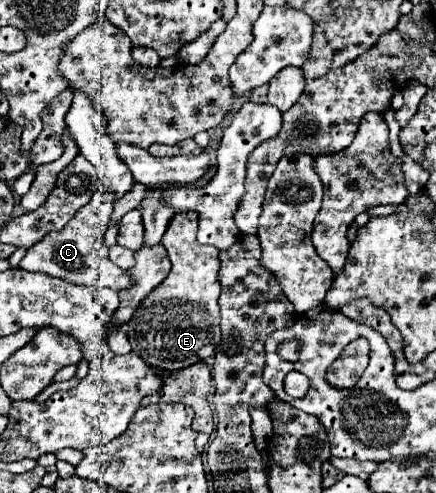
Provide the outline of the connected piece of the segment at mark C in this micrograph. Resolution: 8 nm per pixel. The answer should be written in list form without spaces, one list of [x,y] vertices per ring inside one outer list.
[[[105,189],[97,191],[89,199],[89,203],[81,207],[61,231],[49,233],[45,239],[29,247],[19,267],[25,271],[39,271],[51,277],[73,281],[75,285],[99,285],[99,287],[109,287],[113,291],[129,287],[131,279],[127,277],[127,273],[109,261],[107,247],[105,247],[105,253],[101,253],[101,247],[99,247],[101,239],[105,237],[111,211],[113,211],[113,193]]]

